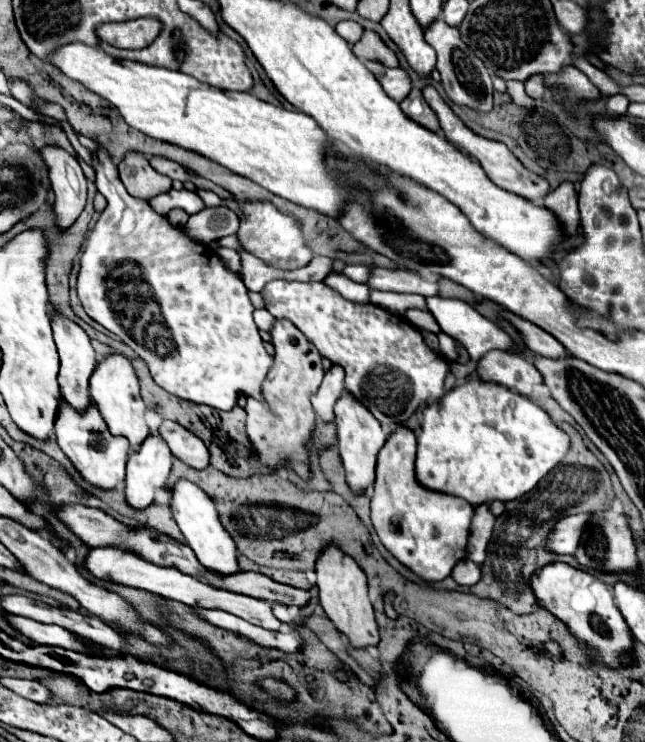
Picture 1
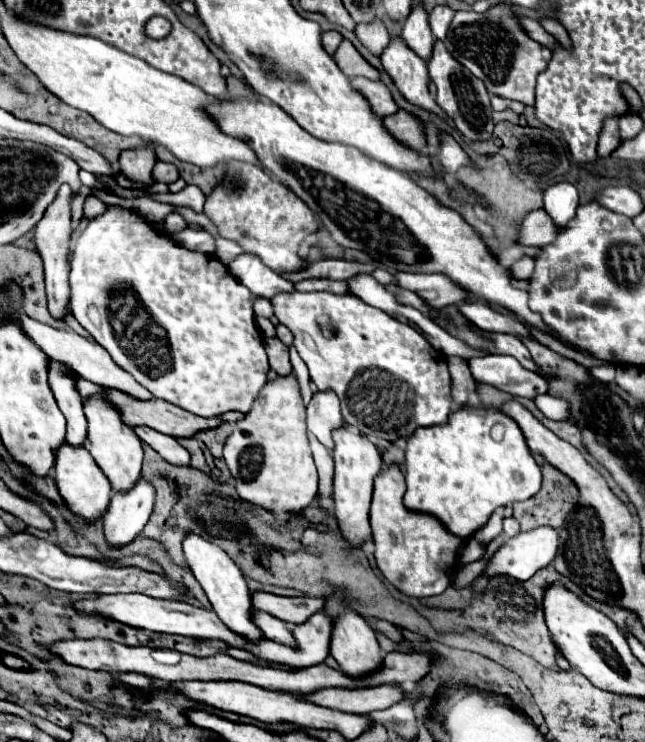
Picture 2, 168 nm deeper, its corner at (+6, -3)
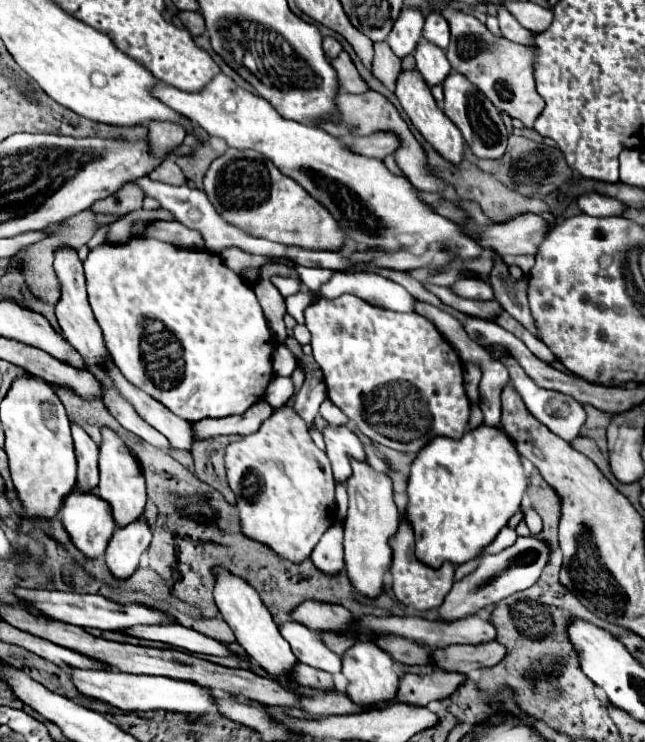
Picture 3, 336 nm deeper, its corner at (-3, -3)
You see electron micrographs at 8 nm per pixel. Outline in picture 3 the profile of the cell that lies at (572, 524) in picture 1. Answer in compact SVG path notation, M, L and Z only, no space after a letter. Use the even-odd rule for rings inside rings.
M519 536L513 546L505 548L499 554L485 556L475 572L453 584L451 592L445 596L445 602L439 608L441 620L457 620L477 614L479 610L533 586L539 580L543 568L547 566L547 560L549 560L549 542L535 536Z

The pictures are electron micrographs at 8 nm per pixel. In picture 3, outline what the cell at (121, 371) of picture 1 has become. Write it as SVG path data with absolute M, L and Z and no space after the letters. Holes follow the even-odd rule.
M105 426L101 430L101 436L103 436L101 446L99 446L99 474L101 474L101 480L99 480L99 486L97 486L97 496L111 504L115 522L125 526L125 524L137 520L143 514L143 508L145 508L147 492L145 492L143 468L139 466L139 460L135 458L135 454L131 454L131 450L125 446L123 438L115 430Z

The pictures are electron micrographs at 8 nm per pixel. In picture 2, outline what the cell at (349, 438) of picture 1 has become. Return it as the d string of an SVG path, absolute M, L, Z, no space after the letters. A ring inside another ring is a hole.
M348 428L342 430L334 430L334 464L336 464L336 474L334 474L334 516L338 520L342 538L354 546L354 548L362 548L372 532L370 532L370 522L368 522L368 510L370 510L370 502L372 502L372 488L374 488L374 478L378 476L378 472L382 472L382 456L376 450L376 446L362 434L358 432L350 432Z

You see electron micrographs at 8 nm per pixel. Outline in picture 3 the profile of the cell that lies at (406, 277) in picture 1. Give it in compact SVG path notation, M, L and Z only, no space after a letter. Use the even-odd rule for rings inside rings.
M459 278L453 286L453 292L457 292L461 298L471 298L471 300L491 300L493 292L491 286L483 280L475 280L475 278Z

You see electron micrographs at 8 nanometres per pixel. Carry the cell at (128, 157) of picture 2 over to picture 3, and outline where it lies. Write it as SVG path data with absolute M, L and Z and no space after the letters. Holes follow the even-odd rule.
M151 122L147 144L151 146L151 154L155 154L155 158L165 158L171 150L175 150L175 146L183 144L185 136L187 132L177 124Z

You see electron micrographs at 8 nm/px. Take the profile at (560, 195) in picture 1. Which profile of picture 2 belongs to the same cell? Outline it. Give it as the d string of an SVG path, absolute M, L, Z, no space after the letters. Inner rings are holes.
M534 210L522 218L518 234L520 234L518 242L522 246L542 248L556 238L558 226L552 222L552 218L544 210Z

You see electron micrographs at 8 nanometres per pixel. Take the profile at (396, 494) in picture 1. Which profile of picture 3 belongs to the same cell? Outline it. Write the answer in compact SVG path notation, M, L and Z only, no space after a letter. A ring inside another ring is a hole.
M405 516L399 522L397 532L391 536L391 548L393 548L391 576L393 576L393 592L397 600L403 602L405 606L413 606L415 610L429 610L429 608L441 606L443 598L449 594L455 582L453 578L455 566L451 566L451 562L445 562L441 568L431 568L419 562L419 558L415 558L415 538L413 538L411 522L407 522Z

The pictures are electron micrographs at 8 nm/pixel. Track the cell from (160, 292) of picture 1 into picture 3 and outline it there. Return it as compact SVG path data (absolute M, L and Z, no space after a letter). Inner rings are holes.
M129 238L127 242L121 242L121 244L105 240L89 252L89 256L85 260L85 276L87 276L89 304L93 308L93 316L103 332L103 340L107 342L107 350L109 350L113 362L117 364L117 368L123 372L123 376L131 384L135 384L137 388L141 388L143 392L147 392L149 396L153 396L155 400L165 404L171 412L175 412L177 416L181 416L189 422L197 422L203 418L225 418L225 416L233 416L233 414L243 414L249 406L263 400L265 388L275 376L273 366L271 366L271 356L273 356L277 342L273 340L273 334L267 326L263 310L253 292L253 286L247 284L239 274L229 270L217 254L211 254L207 250L185 250L185 248L179 248L179 246L173 246L167 242L159 242L159 240Z

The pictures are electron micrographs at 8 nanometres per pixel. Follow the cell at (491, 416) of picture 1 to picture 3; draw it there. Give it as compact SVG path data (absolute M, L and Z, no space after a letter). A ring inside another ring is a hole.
M481 424L473 430L467 430L463 438L433 438L423 450L417 452L411 464L409 476L409 504L407 518L415 532L415 554L421 562L431 568L439 568L443 562L451 562L455 566L475 558L483 546L493 542L499 530L507 524L507 520L519 512L521 498L527 490L527 474L523 470L521 454L517 452L515 440L501 428Z

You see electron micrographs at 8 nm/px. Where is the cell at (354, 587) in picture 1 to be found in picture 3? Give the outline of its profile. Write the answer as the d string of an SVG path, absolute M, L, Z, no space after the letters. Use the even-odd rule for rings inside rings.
M371 640L355 642L345 654L343 654L343 674L349 680L347 694L353 702L363 706L383 706L385 702L391 702L397 692L397 680L399 676L393 670L393 658L381 650Z

